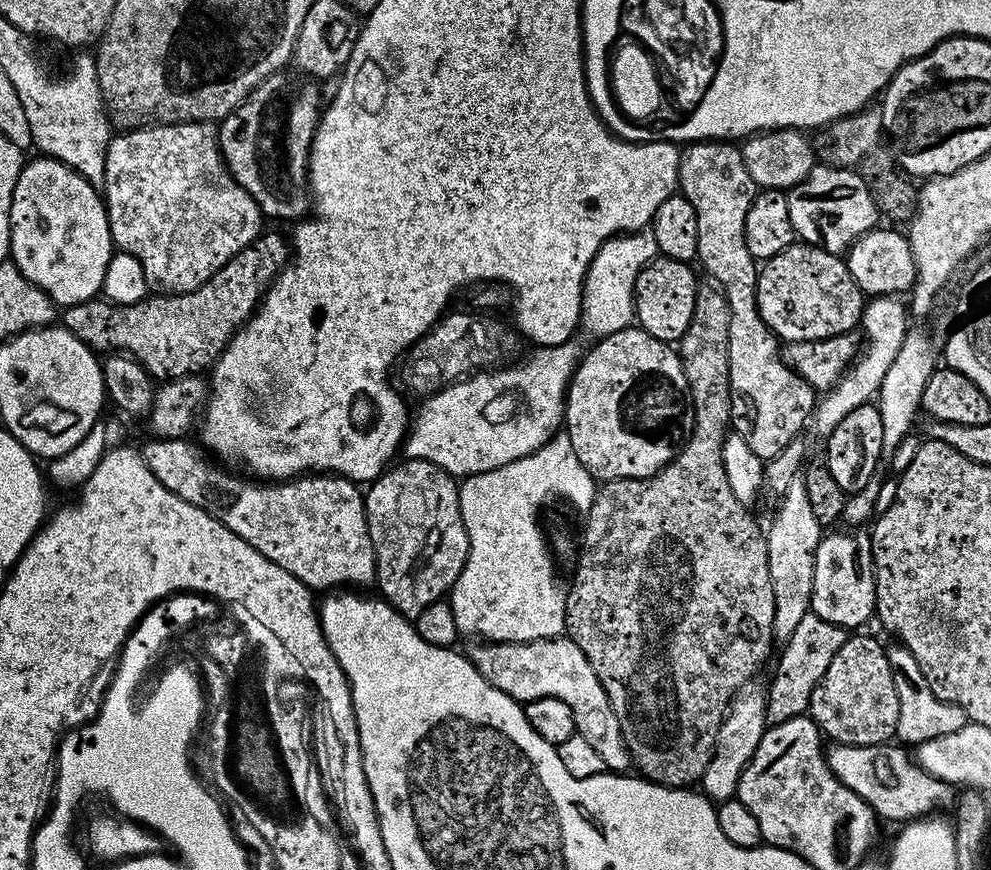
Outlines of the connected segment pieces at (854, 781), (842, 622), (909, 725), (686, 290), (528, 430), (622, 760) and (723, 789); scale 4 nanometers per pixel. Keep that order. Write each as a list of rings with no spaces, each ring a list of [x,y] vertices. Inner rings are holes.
[[[889,742],[874,746],[833,743],[831,747],[826,752],[828,769],[835,774],[838,782],[842,782],[842,786],[854,790],[858,798],[865,800],[881,821],[911,822],[931,817],[935,808],[953,807],[953,785],[920,768],[915,759],[910,758],[909,753],[907,756],[903,752],[905,749],[899,743]]]
[[[848,530],[852,532],[832,532],[821,535],[820,545],[816,551],[814,562],[814,578],[812,579],[811,611],[815,615],[826,618],[826,622],[834,622],[839,628],[856,630],[859,624],[873,619],[876,611],[876,579],[872,569],[872,537],[864,530]]]
[[[899,642],[889,643],[887,650],[890,670],[894,674],[894,690],[898,690],[898,726],[895,735],[897,741],[905,745],[917,746],[928,739],[953,734],[956,730],[962,729],[964,724],[969,723],[968,715],[958,706],[947,704],[932,693],[910,650],[906,650]]]
[[[657,255],[638,274],[634,293],[634,320],[645,332],[654,338],[679,342],[694,318],[694,302],[698,281],[692,273],[693,265],[683,260],[671,260],[668,256]]]
[[[575,343],[540,346],[533,356],[525,358],[513,368],[500,366],[495,370],[480,370],[467,378],[461,378],[451,386],[427,397],[420,413],[415,413],[410,431],[402,445],[402,452],[409,460],[434,462],[442,470],[457,478],[473,476],[486,470],[498,470],[518,458],[526,458],[548,441],[549,436],[561,431],[564,418],[564,397],[568,381],[576,371],[578,351]]]
[[[567,638],[555,640],[535,640],[534,642],[476,642],[466,652],[473,666],[498,690],[502,690],[511,700],[527,702],[538,698],[558,698],[570,706],[574,714],[576,731],[602,758],[605,769],[612,774],[624,774],[633,767],[632,756],[618,726],[618,718],[610,706],[610,698],[594,674],[594,666],[586,662],[586,654]]]
[[[753,682],[737,692],[729,704],[728,715],[724,717],[722,726],[718,730],[716,749],[710,758],[710,766],[706,766],[704,771],[702,792],[709,800],[719,802],[736,796],[742,774],[750,758],[754,758],[754,750],[758,750],[758,742],[762,742],[765,731],[769,727],[766,718],[767,701],[768,694],[765,685]]]

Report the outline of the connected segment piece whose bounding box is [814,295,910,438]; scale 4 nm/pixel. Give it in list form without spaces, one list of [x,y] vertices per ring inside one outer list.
[[[895,295],[877,296],[869,299],[864,305],[862,329],[868,339],[868,345],[855,357],[854,363],[844,372],[843,376],[832,388],[819,397],[814,411],[814,424],[820,438],[826,438],[850,414],[850,410],[858,410],[858,406],[869,403],[879,393],[882,378],[886,378],[886,370],[898,358],[898,350],[902,350],[904,335],[910,330],[910,312],[905,301]]]

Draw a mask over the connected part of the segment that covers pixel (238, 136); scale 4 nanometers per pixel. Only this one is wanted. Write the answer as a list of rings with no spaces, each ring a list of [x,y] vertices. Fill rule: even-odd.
[[[273,74],[267,76],[262,83],[251,92],[246,99],[239,104],[228,116],[218,124],[218,139],[220,141],[220,153],[224,156],[224,164],[228,168],[228,172],[238,182],[238,186],[242,186],[254,198],[254,202],[260,208],[261,213],[265,217],[273,216],[276,220],[292,220],[296,222],[301,219],[309,211],[310,204],[306,196],[306,185],[308,183],[308,156],[312,153],[312,138],[316,135],[316,126],[320,123],[322,115],[322,100],[320,104],[320,92],[315,83],[305,82],[303,79],[292,81],[290,77],[284,76],[285,74]]]

